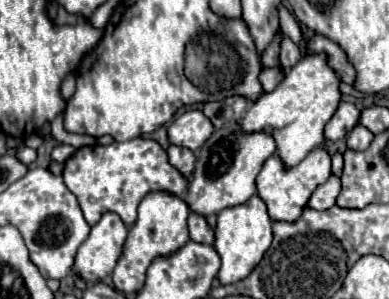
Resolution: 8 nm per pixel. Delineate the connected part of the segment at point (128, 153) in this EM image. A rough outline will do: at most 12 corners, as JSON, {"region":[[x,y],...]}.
{"region":[[150,138],[78,148],[64,184],[94,226],[188,180]]}

